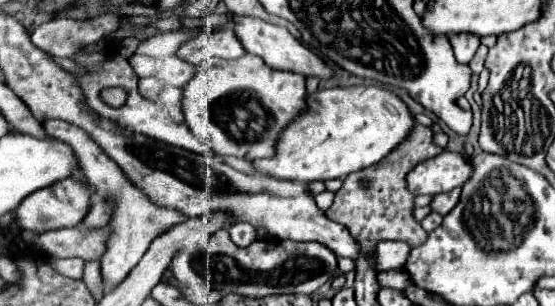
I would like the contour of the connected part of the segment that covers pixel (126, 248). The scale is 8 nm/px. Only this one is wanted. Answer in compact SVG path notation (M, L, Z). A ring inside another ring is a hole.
M47 119L43 121L45 131L71 145L71 149L75 151L75 157L79 161L79 167L87 179L87 183L95 189L95 193L107 201L113 203L113 213L111 213L111 221L109 221L109 239L107 239L107 249L101 257L101 271L103 271L103 281L107 283L107 289L113 289L115 285L119 285L129 271L141 261L143 253L147 251L147 247L151 245L151 241L155 237L159 237L163 231L171 229L177 223L187 221L187 217L183 213L179 213L177 209L169 209L169 207L157 207L153 205L147 195L143 195L143 191L133 185L125 173L121 171L121 167L103 153L103 149L99 149L99 145L77 125L67 123L67 121L59 121L59 119Z

